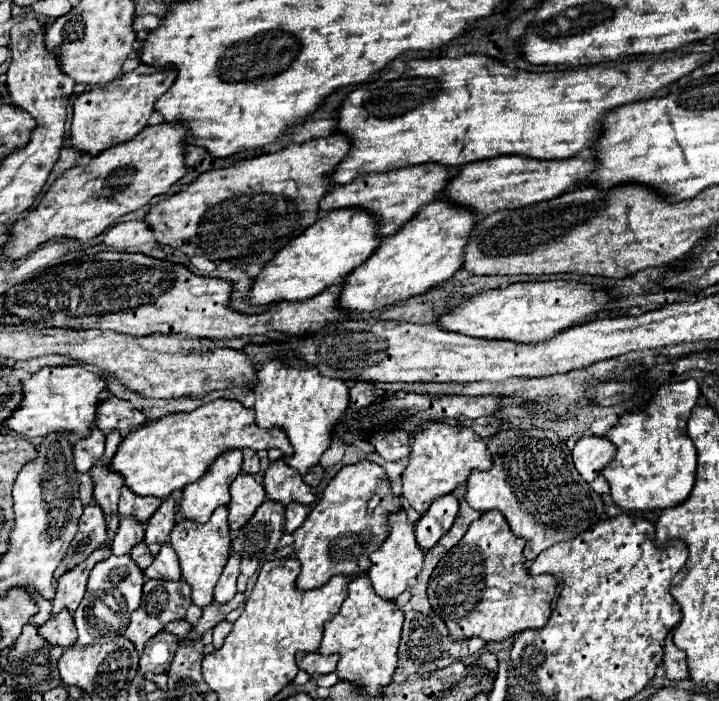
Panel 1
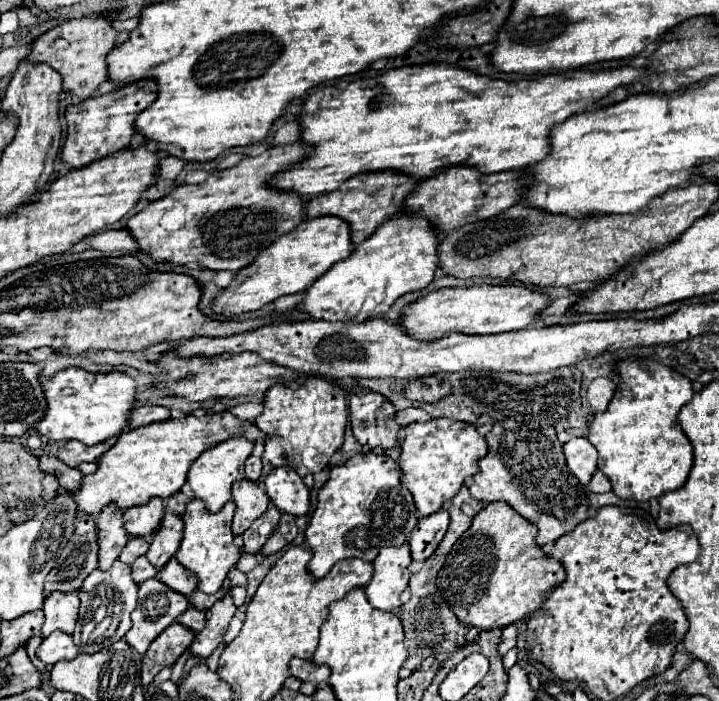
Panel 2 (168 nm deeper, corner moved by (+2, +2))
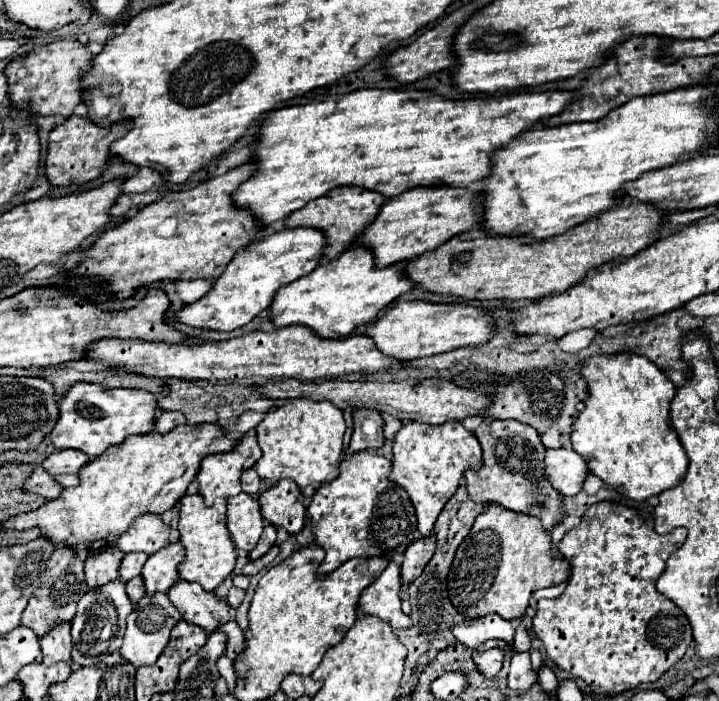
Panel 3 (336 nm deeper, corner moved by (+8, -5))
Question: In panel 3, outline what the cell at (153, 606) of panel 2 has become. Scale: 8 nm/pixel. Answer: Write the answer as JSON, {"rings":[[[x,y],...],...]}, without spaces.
{"rings":[[[156,593],[154,597],[142,597],[138,601],[138,605],[134,607],[134,611],[128,617],[128,625],[126,625],[126,633],[124,633],[124,643],[120,647],[120,655],[132,663],[134,667],[142,667],[142,665],[154,665],[158,655],[162,653],[162,649],[166,647],[168,639],[170,639],[170,631],[172,627],[182,619],[180,611],[170,603],[168,595],[164,593]]]}

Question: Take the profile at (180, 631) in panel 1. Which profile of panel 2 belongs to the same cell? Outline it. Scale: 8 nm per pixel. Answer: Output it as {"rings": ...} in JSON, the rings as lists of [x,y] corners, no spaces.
{"rings":[[[190,606],[184,614],[180,614],[180,618],[176,622],[182,624],[182,626],[186,626],[186,628],[190,628],[196,634],[204,626],[204,618],[206,618],[206,612],[196,610],[196,608]]]}

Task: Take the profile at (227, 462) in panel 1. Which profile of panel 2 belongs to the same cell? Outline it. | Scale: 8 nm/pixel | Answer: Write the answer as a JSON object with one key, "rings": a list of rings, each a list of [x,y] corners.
{"rings":[[[232,438],[232,440],[224,440],[222,444],[206,450],[204,454],[200,454],[200,458],[194,462],[194,466],[188,470],[188,478],[186,484],[192,488],[192,494],[196,500],[202,500],[208,512],[218,512],[228,500],[232,500],[230,488],[232,482],[236,480],[244,480],[244,462],[250,456],[254,444],[244,440],[244,438]]]}

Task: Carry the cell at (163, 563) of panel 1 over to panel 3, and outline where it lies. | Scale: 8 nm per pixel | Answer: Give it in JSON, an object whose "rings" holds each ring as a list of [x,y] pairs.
{"rings":[[[178,581],[178,585],[170,589],[168,597],[174,601],[186,621],[200,625],[208,633],[214,633],[220,625],[234,619],[228,601],[216,597],[216,593],[204,591],[198,583]]]}

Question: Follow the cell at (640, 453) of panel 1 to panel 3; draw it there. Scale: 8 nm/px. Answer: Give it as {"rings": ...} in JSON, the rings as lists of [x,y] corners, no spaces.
{"rings":[[[632,351],[594,355],[582,365],[588,383],[584,409],[572,425],[572,447],[584,457],[588,469],[606,485],[634,501],[646,501],[682,483],[688,455],[670,423],[674,383],[648,357]]]}

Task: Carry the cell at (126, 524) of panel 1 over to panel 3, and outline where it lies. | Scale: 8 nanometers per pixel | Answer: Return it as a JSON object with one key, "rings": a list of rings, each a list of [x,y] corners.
{"rings":[[[126,553],[124,561],[120,565],[120,579],[126,583],[126,581],[138,577],[144,563],[146,563],[146,559],[148,559],[146,553]]]}

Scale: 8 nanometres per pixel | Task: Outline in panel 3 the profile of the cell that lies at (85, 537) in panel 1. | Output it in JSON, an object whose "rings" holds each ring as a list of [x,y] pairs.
{"rings":[[[56,549],[56,553],[50,555],[50,559],[46,561],[46,571],[42,575],[40,587],[34,591],[34,597],[30,597],[20,625],[32,629],[38,637],[44,637],[54,625],[72,623],[76,615],[76,605],[86,589],[88,585],[84,579],[84,561],[80,557],[74,557],[72,549]]]}

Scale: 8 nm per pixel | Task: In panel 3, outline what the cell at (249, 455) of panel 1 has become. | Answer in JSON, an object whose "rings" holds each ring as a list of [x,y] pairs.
{"rings":[[[248,469],[242,475],[242,491],[246,491],[248,495],[256,495],[260,491],[260,477],[254,469]]]}

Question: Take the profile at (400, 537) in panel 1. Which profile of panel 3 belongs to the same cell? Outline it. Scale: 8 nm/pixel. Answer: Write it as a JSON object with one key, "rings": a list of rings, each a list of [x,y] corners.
{"rings":[[[390,561],[388,567],[380,573],[380,577],[368,585],[358,601],[358,609],[364,611],[364,615],[374,615],[386,621],[392,629],[408,629],[412,627],[412,621],[408,615],[400,609],[400,567]]]}

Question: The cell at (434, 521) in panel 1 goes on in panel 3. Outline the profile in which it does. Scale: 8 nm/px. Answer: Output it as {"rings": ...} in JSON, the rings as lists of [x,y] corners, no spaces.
{"rings":[[[424,537],[410,545],[410,549],[406,549],[404,553],[406,559],[400,565],[400,577],[404,583],[412,583],[424,571],[426,563],[434,555],[434,547],[436,547],[434,537]]]}

